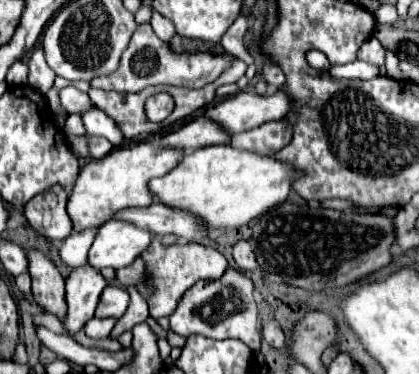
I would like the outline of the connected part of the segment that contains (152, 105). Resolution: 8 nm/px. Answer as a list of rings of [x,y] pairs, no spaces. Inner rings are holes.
[[[157,94],[157,96],[149,97],[145,102],[145,112],[151,122],[161,122],[165,120],[171,112],[173,112],[173,104],[171,104],[171,96],[167,94]]]

